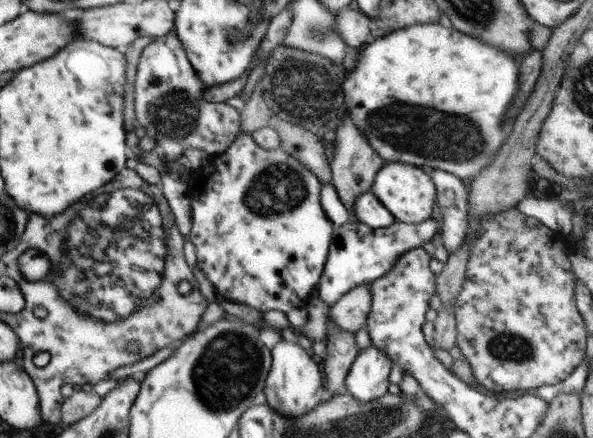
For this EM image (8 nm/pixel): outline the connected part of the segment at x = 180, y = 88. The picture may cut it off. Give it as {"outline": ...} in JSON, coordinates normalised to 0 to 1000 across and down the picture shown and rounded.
{"outline":[[[293,78],[263,87],[241,112],[228,174],[228,263],[231,288],[243,290],[250,313],[266,331],[270,363],[280,374],[309,365],[314,342],[337,342],[354,358],[376,352],[406,299],[406,258],[381,233],[347,231],[342,212],[351,203],[334,176],[314,126],[307,96]]]}

